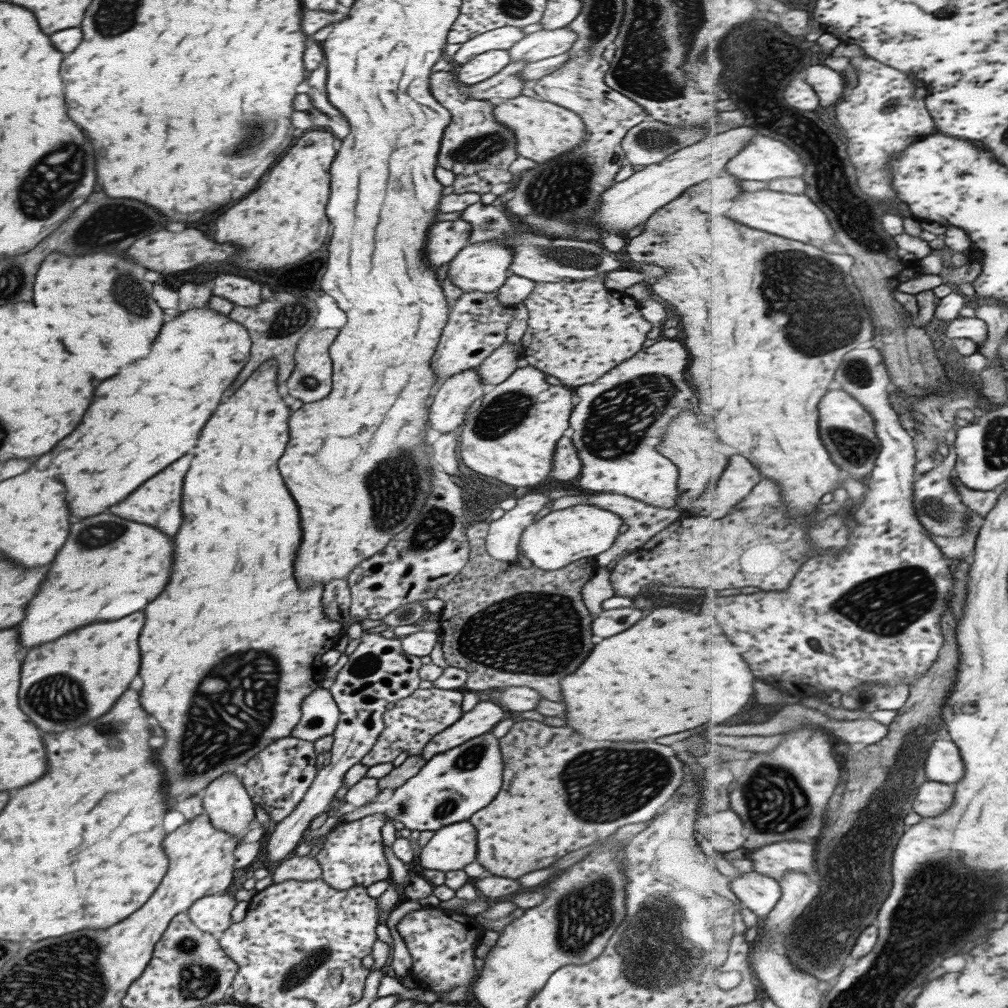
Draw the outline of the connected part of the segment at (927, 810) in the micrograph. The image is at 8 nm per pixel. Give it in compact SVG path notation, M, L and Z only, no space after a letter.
M927 779L918 787L918 797L913 803L914 812L921 817L944 814L955 799L954 787L950 784Z

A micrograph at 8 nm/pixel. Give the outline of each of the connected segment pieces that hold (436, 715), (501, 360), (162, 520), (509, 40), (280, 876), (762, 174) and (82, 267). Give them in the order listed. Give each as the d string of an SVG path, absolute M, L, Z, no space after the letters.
M436 687L415 689L409 696L394 702L390 710L383 712L382 722L385 727L360 763L370 767L381 762L391 762L400 752L407 751L407 756L419 753L433 735L450 727L461 716L461 702L461 690Z
M505 342L478 365L476 374L483 386L488 388L503 382L520 364L519 347Z
M191 454L181 456L179 460L175 460L175 464L169 464L167 468L163 468L163 472L159 472L157 476L151 476L151 480L147 480L145 484L135 488L135 494L131 492L131 496L127 496L127 500L121 500L119 504L111 506L109 512L119 518L125 518L125 520L153 526L153 528L161 530L165 536L173 536L181 524L181 510L179 510L179 496L181 496L181 484L183 484L181 480L189 468L189 462L191 462Z
M501 26L499 28L484 32L477 35L467 42L463 42L461 47L448 59L457 62L457 64L465 64L469 59L481 52L487 50L507 50L512 47L515 42L523 37L522 28L515 26Z
M294 856L281 863L273 870L272 884L279 884L285 880L297 880L308 882L320 879L321 869L314 858L306 856Z
M757 133L747 148L726 164L726 170L740 180L769 182L779 177L801 177L805 164L787 144Z
M105 252L83 258L49 254L35 274L33 304L37 310L37 318L41 320L41 324L49 326L51 335L63 336L59 338L63 348L69 354L81 356L89 364L89 372L93 378L109 378L117 374L119 368L125 368L131 362L139 360L137 356L145 356L163 324L163 312L151 298L151 284L143 282L143 274L145 268L135 266L123 254Z

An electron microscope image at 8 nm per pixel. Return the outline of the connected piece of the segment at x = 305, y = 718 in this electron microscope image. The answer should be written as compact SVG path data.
M322 687L313 690L300 704L300 719L291 729L290 736L299 740L313 742L323 735L330 735L335 729L338 719L338 708L331 698L330 692Z

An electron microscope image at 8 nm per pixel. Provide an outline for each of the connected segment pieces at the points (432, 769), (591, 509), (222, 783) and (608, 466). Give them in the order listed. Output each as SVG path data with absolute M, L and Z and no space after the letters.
M490 732L475 736L471 740L466 740L463 744L449 748L445 752L440 752L431 756L431 760L427 760L421 767L421 770L411 776L391 792L391 797L385 802L367 803L359 808L349 812L343 816L339 816L336 826L351 823L353 820L359 820L371 814L383 814L389 817L391 821L397 821L403 824L403 827L409 831L437 831L439 828L448 826L449 824L456 824L464 822L477 810L481 810L483 806L487 806L493 796L497 794L499 786L501 786L501 752L499 750L498 739Z
M580 503L550 511L538 520L531 521L519 535L517 548L521 556L525 556L535 568L553 571L575 560L594 557L606 551L618 536L622 523L623 520L609 510Z
M229 772L223 774L221 778L211 780L209 786L203 790L203 796L201 796L203 813L207 816L211 827L231 836L243 836L249 822L254 820L253 805L241 784L241 780Z
M659 340L648 348L642 347L605 375L572 388L579 398L579 403L572 406L568 420L569 428L573 430L571 444L581 460L576 489L589 494L621 494L655 508L680 505L677 468L657 452L657 445L663 440L665 426L679 410L687 408L697 412L695 394L683 380L687 358L689 356L679 342Z

